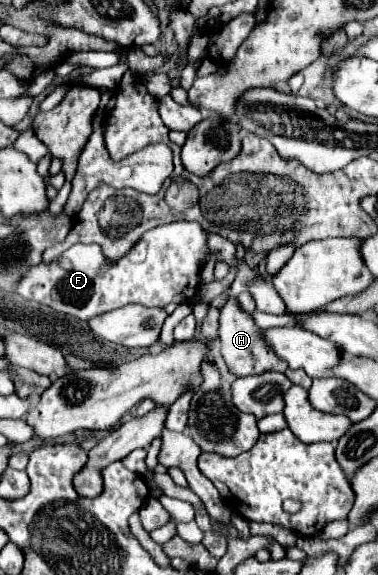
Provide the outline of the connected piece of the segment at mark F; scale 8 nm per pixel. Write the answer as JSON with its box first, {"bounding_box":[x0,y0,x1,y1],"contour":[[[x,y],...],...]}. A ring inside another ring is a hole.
{"bounding_box":[17,222,207,320],"contour":[[[173,222],[145,232],[129,254],[117,262],[109,262],[97,244],[75,244],[57,260],[39,262],[29,268],[21,276],[17,292],[27,300],[79,320],[91,320],[125,304],[143,304],[149,308],[165,308],[171,302],[181,304],[183,300],[191,304],[205,252],[207,234],[197,222]]]}

